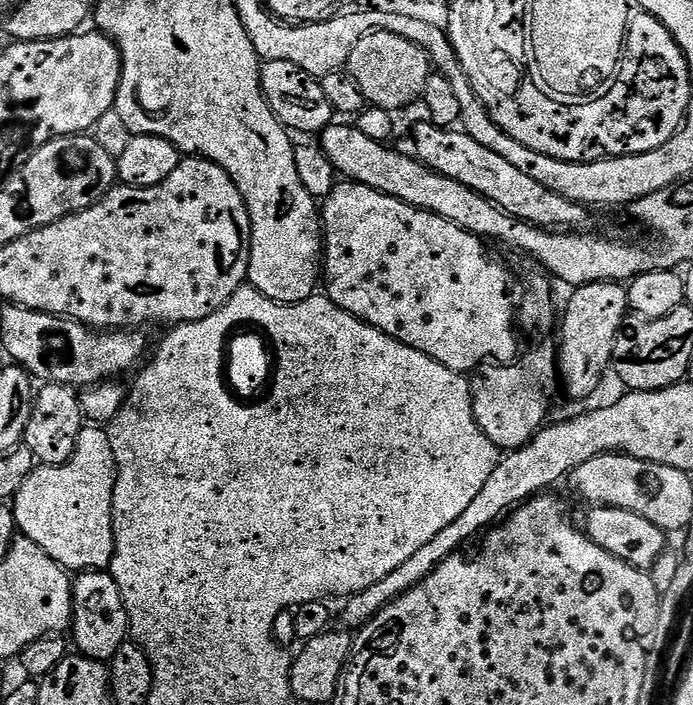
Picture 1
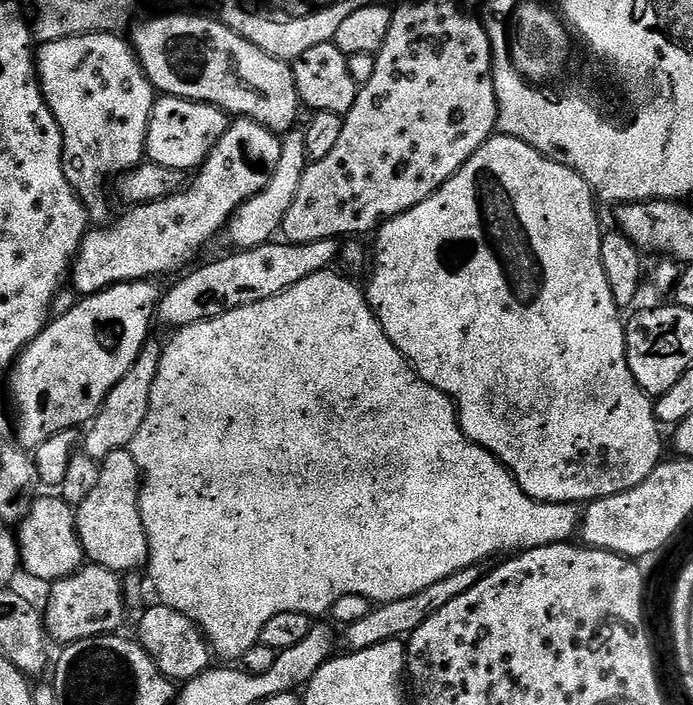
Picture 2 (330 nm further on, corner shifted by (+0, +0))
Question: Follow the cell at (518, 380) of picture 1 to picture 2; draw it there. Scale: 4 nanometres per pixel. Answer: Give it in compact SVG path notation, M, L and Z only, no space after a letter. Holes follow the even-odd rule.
M493 134L435 194L423 200L418 206L406 210L400 216L395 216L392 220L386 220L380 225L378 229L380 237L376 240L376 257L373 260L371 257L370 260L370 268L371 264L373 268L372 277L369 278L368 284L366 283L368 304L372 307L372 312L378 318L382 330L386 330L386 338L390 338L390 342L394 342L396 349L408 359L412 369L427 384L434 386L438 390L442 390L451 398L452 403L456 405L456 415L460 417L460 425L466 434L466 438L470 438L478 446L482 446L491 456L495 456L507 468L509 474L515 478L518 486L527 496L535 500L541 500L547 504L575 504L577 506L584 506L594 500L610 498L614 494L622 494L626 490L634 490L634 486L638 486L642 482L646 482L646 478L650 478L653 470L662 463L662 457L665 455L665 453L663 454L664 448L666 452L665 441L664 444L660 441L662 425L656 421L656 409L653 397L646 395L638 386L634 374L630 374L626 338L624 337L626 324L622 319L622 309L614 302L614 294L610 290L610 282L606 282L606 270L602 270L602 227L600 228L600 216L596 213L596 207L598 207L598 201L593 196L592 187L586 182L586 178L582 178L582 174L570 170L570 166L562 166L558 162L554 162L550 158L538 154L538 150L534 150L534 146L526 146L526 142L522 142L518 138Z

